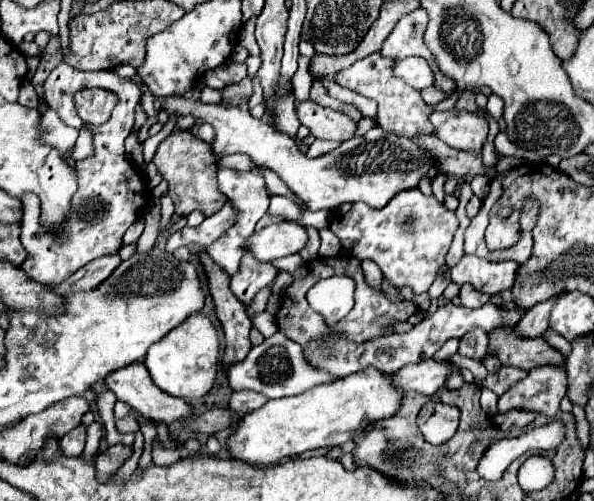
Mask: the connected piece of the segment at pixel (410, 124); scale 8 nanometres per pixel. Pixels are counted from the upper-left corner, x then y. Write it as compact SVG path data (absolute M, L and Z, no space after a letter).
M377 53L355 61L349 69L343 69L335 75L335 83L339 83L341 87L353 89L369 99L375 99L379 103L379 111L377 111L377 125L383 127L385 131L403 135L403 137L417 137L417 135L425 135L425 133L433 133L433 127L429 123L429 115L431 115L431 107L421 99L419 91L415 91L413 87L409 87L405 81L393 77L393 59L385 59Z

